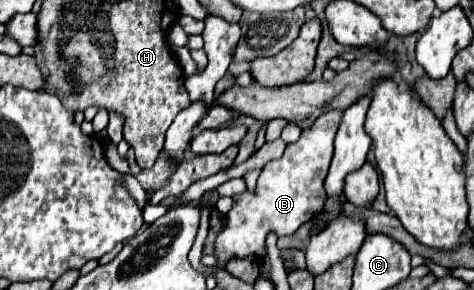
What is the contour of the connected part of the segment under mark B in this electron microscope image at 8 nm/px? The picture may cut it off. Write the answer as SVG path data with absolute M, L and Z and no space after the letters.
M336 109L318 117L312 129L304 129L300 139L296 143L290 143L280 159L270 161L262 169L256 185L256 195L244 191L234 197L236 205L226 215L226 229L216 237L216 257L220 259L220 267L224 267L230 257L262 257L268 231L290 235L324 207L324 179L332 161L334 137L340 121L342 111Z

